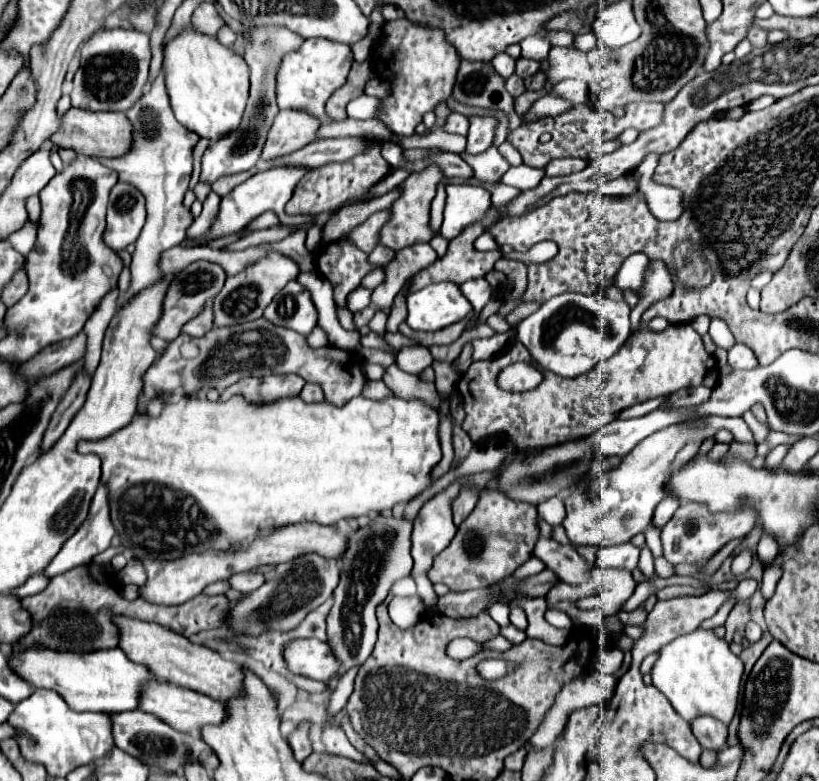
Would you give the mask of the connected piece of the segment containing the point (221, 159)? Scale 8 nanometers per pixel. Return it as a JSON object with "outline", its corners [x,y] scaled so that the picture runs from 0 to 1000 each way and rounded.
{"outline":[[[263,3],[261,6],[275,28],[277,31],[280,28],[282,38],[287,38],[289,44],[297,44],[297,49],[302,49],[302,64],[297,67],[297,74],[306,90],[306,115],[304,115],[304,128],[302,128],[302,138],[297,146],[297,161],[292,161],[292,166],[284,166],[282,172],[277,172],[277,177],[267,177],[267,182],[258,182],[248,197],[245,230],[255,233],[255,236],[260,236],[270,225],[304,218],[316,207],[321,182],[326,179],[326,166],[331,164],[331,156],[336,154],[336,146],[341,143],[338,125],[336,125],[336,100],[338,100],[341,79],[346,77],[346,69],[363,64],[372,54],[358,38],[341,36],[341,33],[297,38],[297,33],[292,33],[292,28],[280,26],[274,19],[274,13],[266,3]]]}

